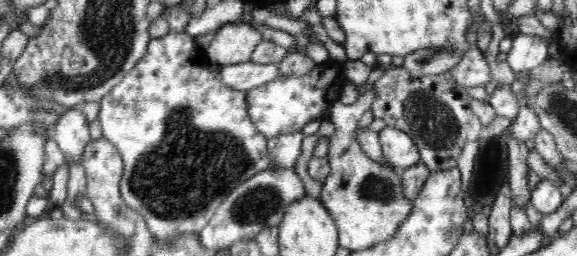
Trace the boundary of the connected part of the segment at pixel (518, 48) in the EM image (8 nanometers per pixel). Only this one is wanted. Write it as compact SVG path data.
M519 32L513 37L512 47L507 53L506 61L515 72L529 72L547 61L548 48L547 39Z

